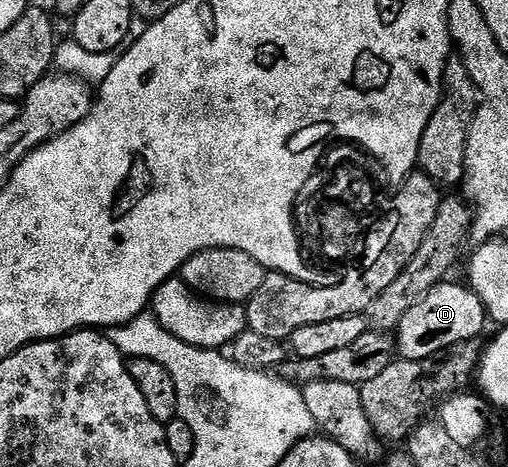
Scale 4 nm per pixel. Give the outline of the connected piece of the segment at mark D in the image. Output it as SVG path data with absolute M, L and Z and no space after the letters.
M444 282L433 286L433 290L429 290L429 294L425 294L425 298L421 298L421 302L417 302L405 314L405 318L401 318L394 337L398 355L402 359L429 358L433 354L453 346L453 342L479 340L482 337L483 327L489 324L487 307L466 283L451 283Z

